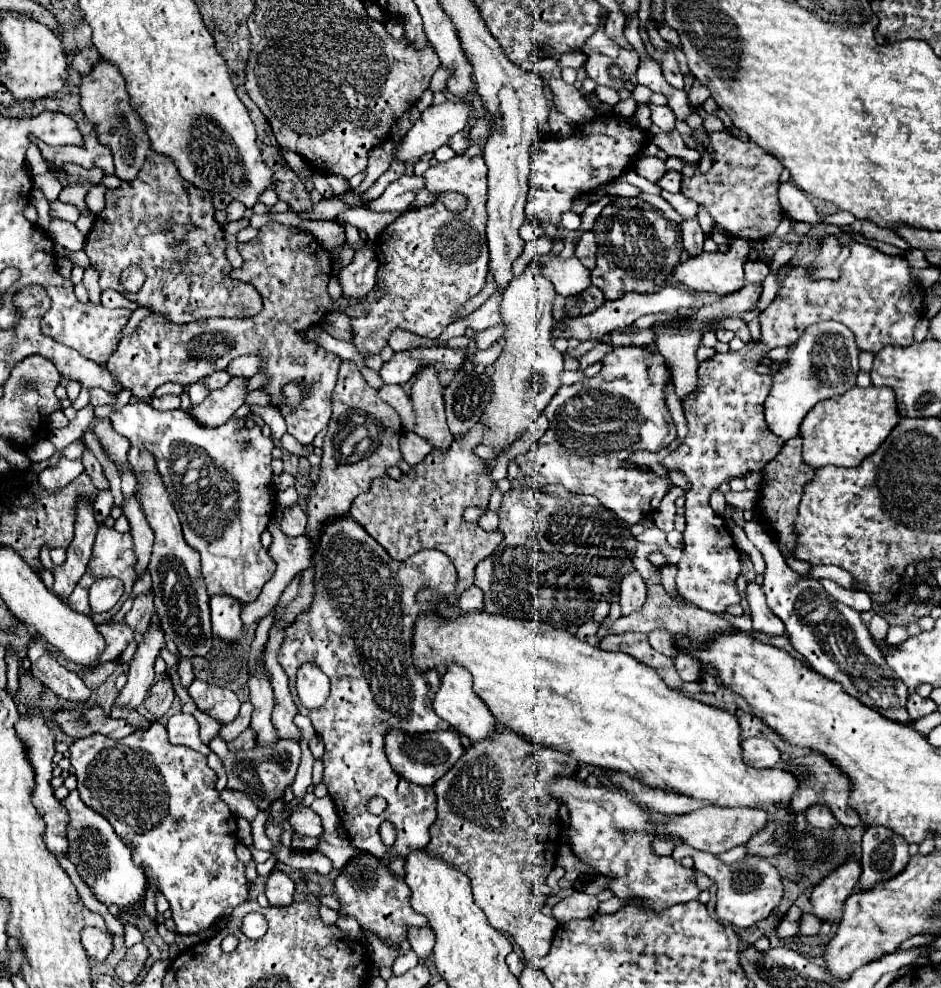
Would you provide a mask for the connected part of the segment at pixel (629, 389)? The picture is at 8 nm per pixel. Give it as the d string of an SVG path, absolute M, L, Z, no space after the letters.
M616 347L602 359L602 369L592 379L582 379L574 385L562 385L560 391L548 403L544 415L550 421L548 431L538 439L536 447L528 453L518 455L516 465L536 479L540 485L562 485L576 495L594 495L604 507L614 511L620 519L630 525L638 523L644 515L650 515L658 509L662 497L670 491L670 479L656 477L652 469L648 475L644 471L626 471L624 461L642 449L642 451L660 451L676 439L676 429L666 407L664 387L670 383L670 371L660 353L652 355L640 347Z

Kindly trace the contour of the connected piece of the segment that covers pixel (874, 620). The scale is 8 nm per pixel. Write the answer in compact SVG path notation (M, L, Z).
M866 611L866 613L862 613L862 619L864 619L866 627L870 629L870 633L872 633L876 645L886 643L886 633L888 633L888 627L890 627L890 625L886 623L886 619L882 619L880 615L876 615L874 611Z

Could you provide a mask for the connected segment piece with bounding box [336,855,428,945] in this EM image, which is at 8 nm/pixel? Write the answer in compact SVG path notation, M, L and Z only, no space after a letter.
M362 855L344 867L336 879L336 895L342 905L342 915L356 917L362 927L378 935L382 941L390 939L394 945L400 945L400 941L406 939L408 927L422 927L428 921L424 915L412 911L410 887L402 879L394 879L394 875L372 855Z

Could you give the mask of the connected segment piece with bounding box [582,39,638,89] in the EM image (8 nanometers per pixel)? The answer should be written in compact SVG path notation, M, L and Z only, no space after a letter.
M590 39L584 43L582 53L586 55L586 73L592 77L598 85L608 85L612 89L622 89L630 75L638 69L638 53L618 49L616 57L608 57L602 53L590 53Z

